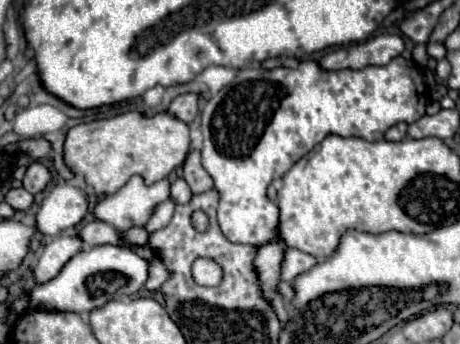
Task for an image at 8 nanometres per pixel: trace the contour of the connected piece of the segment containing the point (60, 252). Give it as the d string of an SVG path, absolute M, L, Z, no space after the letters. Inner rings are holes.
M60 234L56 236L50 244L42 248L42 254L38 258L38 264L34 266L34 276L36 282L48 282L52 280L64 264L82 250L82 240L80 236L70 236L70 234Z

